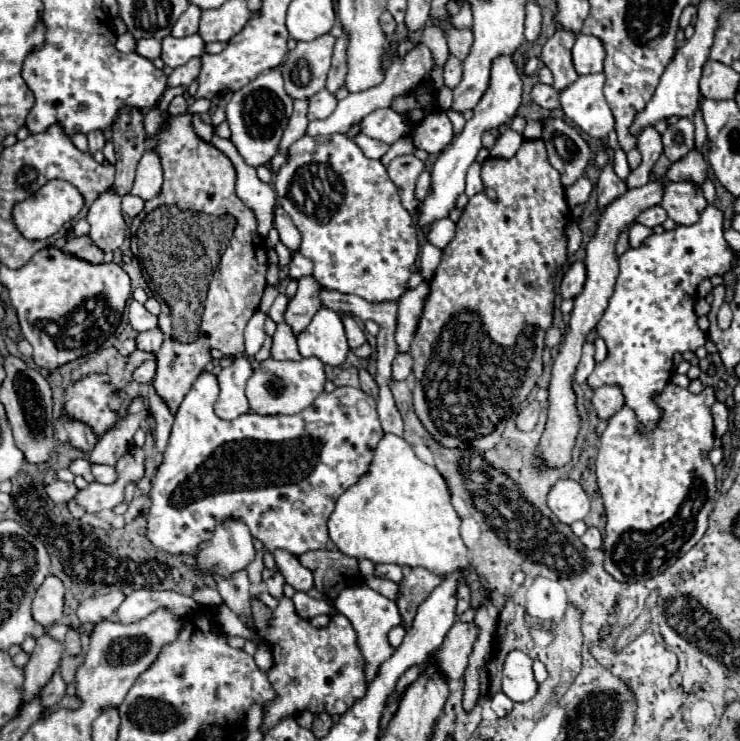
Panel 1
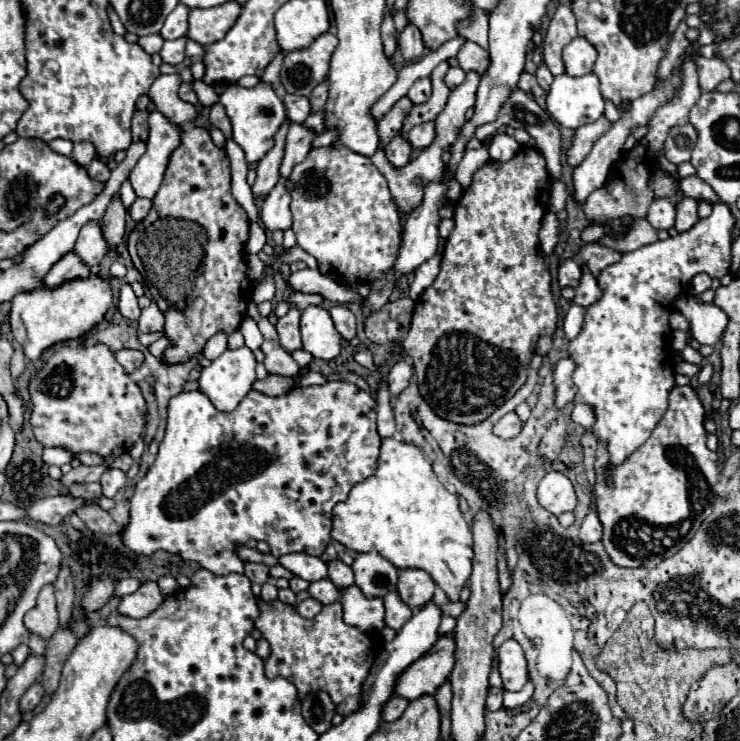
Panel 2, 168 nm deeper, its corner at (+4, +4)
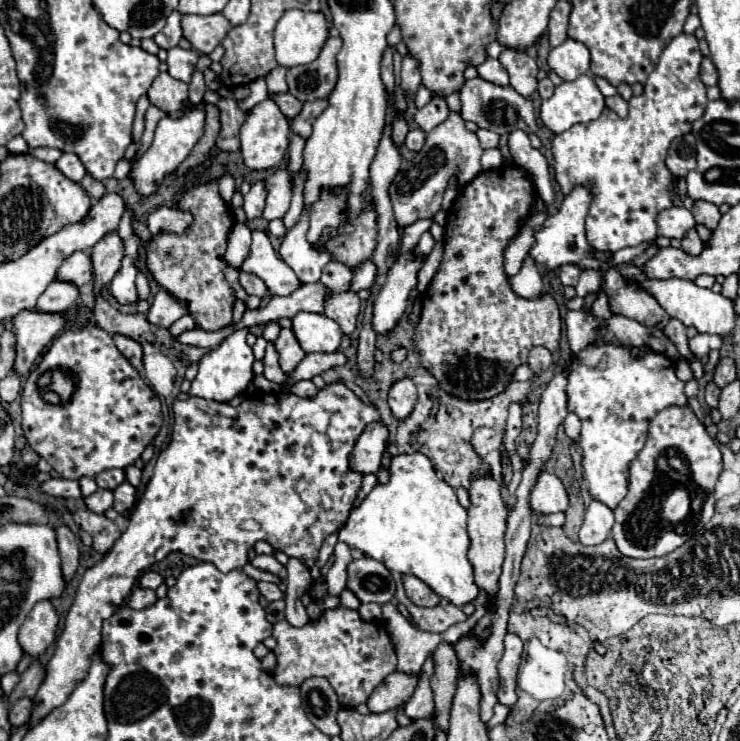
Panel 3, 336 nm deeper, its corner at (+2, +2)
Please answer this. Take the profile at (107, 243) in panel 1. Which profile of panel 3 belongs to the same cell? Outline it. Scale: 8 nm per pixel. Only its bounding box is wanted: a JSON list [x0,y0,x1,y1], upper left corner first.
[57,250,93,286]

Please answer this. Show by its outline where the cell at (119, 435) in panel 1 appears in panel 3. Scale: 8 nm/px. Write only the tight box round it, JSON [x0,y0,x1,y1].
[43,478,81,498]

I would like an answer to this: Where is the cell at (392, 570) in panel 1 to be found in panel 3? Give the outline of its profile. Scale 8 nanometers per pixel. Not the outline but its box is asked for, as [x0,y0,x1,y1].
[347,556,395,604]

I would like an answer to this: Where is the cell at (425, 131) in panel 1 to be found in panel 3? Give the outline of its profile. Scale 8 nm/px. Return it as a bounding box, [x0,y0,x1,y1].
[405,128,427,152]

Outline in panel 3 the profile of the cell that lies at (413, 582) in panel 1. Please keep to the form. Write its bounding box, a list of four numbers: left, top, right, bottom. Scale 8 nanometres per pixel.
[403,576,439,606]

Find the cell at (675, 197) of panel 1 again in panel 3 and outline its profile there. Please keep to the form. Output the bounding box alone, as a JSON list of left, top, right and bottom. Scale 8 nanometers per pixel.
[681,228,703,254]

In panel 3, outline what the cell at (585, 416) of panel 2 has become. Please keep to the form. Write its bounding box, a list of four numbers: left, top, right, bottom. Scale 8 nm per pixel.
[563,412,581,440]

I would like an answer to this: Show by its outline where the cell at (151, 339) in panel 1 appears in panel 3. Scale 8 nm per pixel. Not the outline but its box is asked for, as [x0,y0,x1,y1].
[147,290,187,328]

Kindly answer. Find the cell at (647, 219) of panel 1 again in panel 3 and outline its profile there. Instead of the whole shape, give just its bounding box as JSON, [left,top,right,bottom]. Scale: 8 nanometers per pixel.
[657,206,695,240]

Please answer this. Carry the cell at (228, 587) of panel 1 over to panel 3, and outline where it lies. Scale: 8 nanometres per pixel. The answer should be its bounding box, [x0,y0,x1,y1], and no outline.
[31,382,379,724]

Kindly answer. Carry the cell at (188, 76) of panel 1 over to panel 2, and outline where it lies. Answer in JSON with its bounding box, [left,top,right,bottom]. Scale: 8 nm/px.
[147,74,197,124]

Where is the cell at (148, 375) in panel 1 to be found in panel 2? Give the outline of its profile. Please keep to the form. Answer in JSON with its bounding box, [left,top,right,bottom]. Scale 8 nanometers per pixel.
[115,348,143,374]

